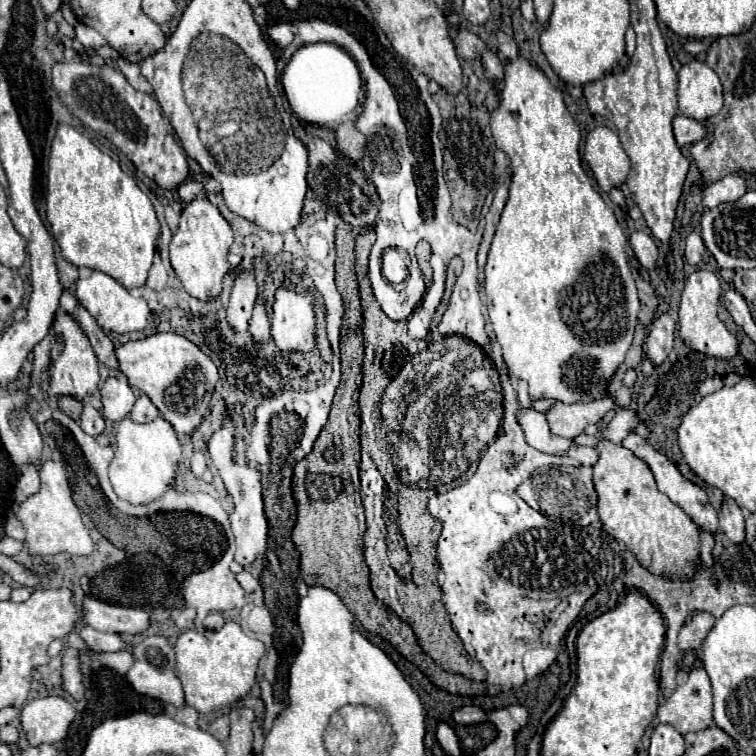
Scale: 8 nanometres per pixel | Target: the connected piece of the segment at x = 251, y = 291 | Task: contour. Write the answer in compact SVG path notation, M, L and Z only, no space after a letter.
M242 270L234 280L226 306L226 320L238 334L244 334L248 330L256 296L258 296L258 286L256 286L254 272Z

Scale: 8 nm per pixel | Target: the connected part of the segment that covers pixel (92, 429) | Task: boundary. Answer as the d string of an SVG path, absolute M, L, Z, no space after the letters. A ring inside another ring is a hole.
M84 404L84 412L80 416L80 426L82 426L82 430L86 434L90 434L94 438L100 436L106 430L106 424L104 424L102 414L96 408L92 408L90 404Z

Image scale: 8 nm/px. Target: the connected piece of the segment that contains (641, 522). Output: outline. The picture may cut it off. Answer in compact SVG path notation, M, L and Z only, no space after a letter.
M610 440L598 442L600 458L594 464L594 488L604 530L624 542L636 558L662 576L688 576L700 556L698 524L656 486L650 466L632 450Z

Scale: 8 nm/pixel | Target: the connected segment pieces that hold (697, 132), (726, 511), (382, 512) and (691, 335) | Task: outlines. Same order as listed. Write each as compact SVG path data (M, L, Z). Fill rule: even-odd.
M678 112L674 116L672 126L674 126L674 138L676 138L678 146L690 146L692 142L698 142L706 134L704 124L700 124L698 120L692 120L688 116L684 116L682 112Z
M724 498L718 512L718 520L720 530L728 536L728 540L732 542L744 540L744 510L732 498Z
M374 230L364 232L356 238L356 276L360 284L360 298L362 298L364 344L372 344L372 346L366 346L366 356L362 366L364 382L359 396L360 418L362 418L360 498L366 512L364 560L370 568L370 582L372 582L374 596L414 628L414 634L418 636L418 644L422 646L422 650L436 664L444 666L446 672L462 674L466 678L472 678L472 676L478 678L476 672L480 672L480 668L476 664L476 670L468 670L468 654L462 646L462 640L452 630L450 618L448 618L450 614L442 602L442 592L438 584L440 566L436 562L436 542L442 532L442 522L434 518L426 508L432 496L432 490L418 490L400 482L400 476L394 470L394 462L390 456L388 436L384 434L384 426L382 426L380 398L384 394L384 388L390 384L392 374L378 374L376 338L380 338L380 322L384 322L384 312L376 302L372 294L372 286L368 282L368 256L374 242L376 242ZM436 624L438 624L438 632L436 632Z
M696 270L686 278L686 284L684 284L684 290L682 290L682 302L680 302L680 310L678 310L680 336L694 350L704 352L706 356L732 358L738 352L738 342L716 316L718 302L720 302L720 292L722 292L720 280L710 270Z

